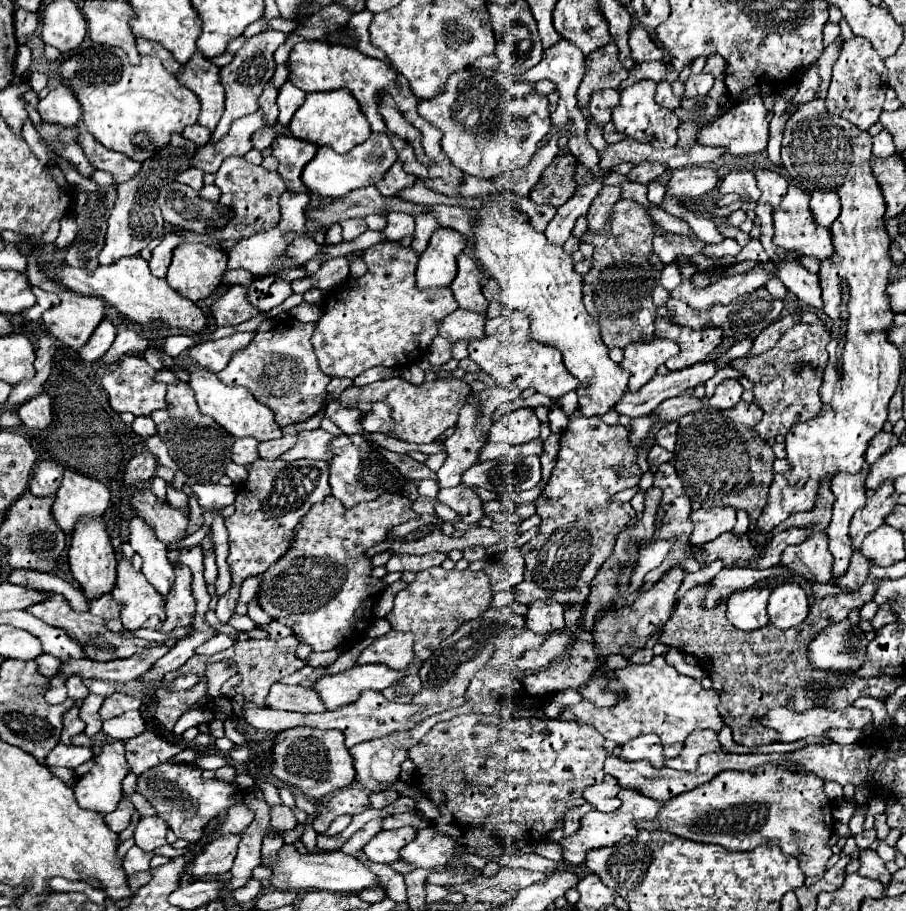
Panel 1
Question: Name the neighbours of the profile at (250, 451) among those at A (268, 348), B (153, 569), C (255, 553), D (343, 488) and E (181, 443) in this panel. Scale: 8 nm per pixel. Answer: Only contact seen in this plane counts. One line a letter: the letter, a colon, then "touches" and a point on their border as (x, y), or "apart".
A: apart
B: apart
C: touches (253, 462)
D: apart
E: touches (231, 449)

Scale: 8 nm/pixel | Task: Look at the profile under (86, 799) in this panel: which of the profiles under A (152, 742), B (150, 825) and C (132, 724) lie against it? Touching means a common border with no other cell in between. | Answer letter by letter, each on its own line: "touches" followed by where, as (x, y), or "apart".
A: touches (125, 757)
B: apart
C: touches (116, 740)

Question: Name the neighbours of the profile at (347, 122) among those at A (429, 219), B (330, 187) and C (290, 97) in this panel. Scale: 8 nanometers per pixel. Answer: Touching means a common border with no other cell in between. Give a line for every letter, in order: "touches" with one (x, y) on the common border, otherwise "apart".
A: apart
B: touches (348, 150)
C: touches (297, 110)

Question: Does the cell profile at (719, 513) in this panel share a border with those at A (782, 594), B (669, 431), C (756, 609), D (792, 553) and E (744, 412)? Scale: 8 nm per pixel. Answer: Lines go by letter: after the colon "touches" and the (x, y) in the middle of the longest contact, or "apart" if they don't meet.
A: apart
B: apart
C: apart
D: apart
E: touches (719, 506)

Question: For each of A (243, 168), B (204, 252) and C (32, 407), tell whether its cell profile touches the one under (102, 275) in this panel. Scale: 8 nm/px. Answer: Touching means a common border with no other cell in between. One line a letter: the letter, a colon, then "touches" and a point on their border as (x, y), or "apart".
A: apart
B: touches (179, 292)
C: apart

